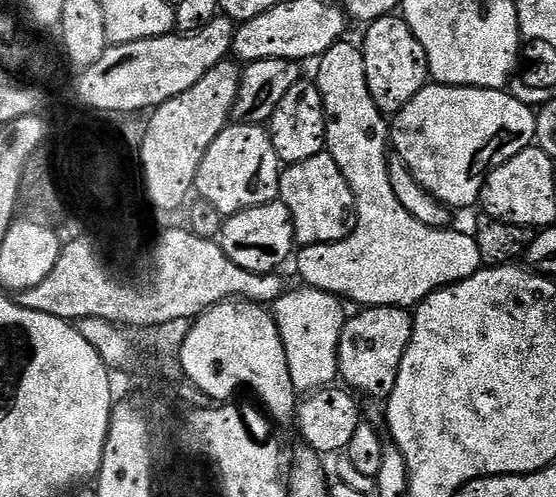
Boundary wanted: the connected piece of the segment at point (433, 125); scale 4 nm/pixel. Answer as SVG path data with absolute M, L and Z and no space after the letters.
M433 82L423 87L401 111L395 112L390 123L390 143L395 154L408 166L418 185L449 209L475 208L488 174L533 146L535 137L536 111L515 94L494 87L448 87L445 83Z

